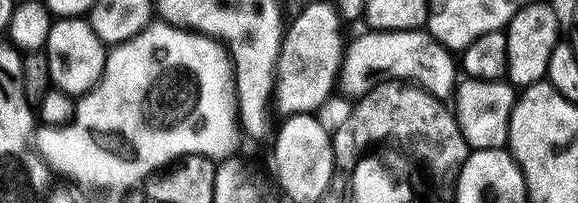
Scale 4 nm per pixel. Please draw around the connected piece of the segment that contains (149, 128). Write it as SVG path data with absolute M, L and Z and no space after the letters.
M152 22L147 28L134 34L134 38L108 48L104 72L100 75L100 80L92 88L92 91L85 92L76 100L76 115L72 117L69 123L61 124L59 128L37 127L34 132L34 148L49 169L55 173L64 168L64 171L73 172L82 180L92 180L99 184L130 182L136 186L147 181L153 172L159 172L161 168L180 159L181 156L189 156L190 154L211 156L216 162L224 160L225 157L231 157L237 151L235 148L240 144L240 136L242 137L242 125L238 119L236 102L236 73L232 70L232 57L229 56L227 47L220 40L205 38L199 32L189 32L186 28L175 28L172 24L163 22Z

